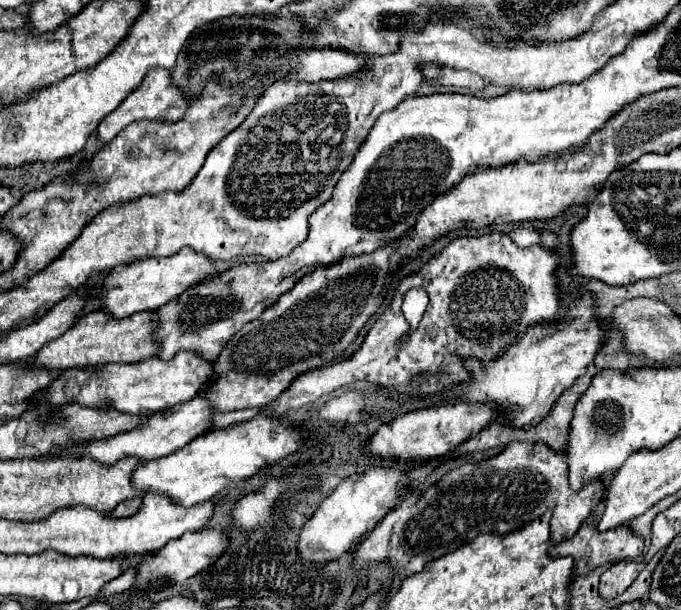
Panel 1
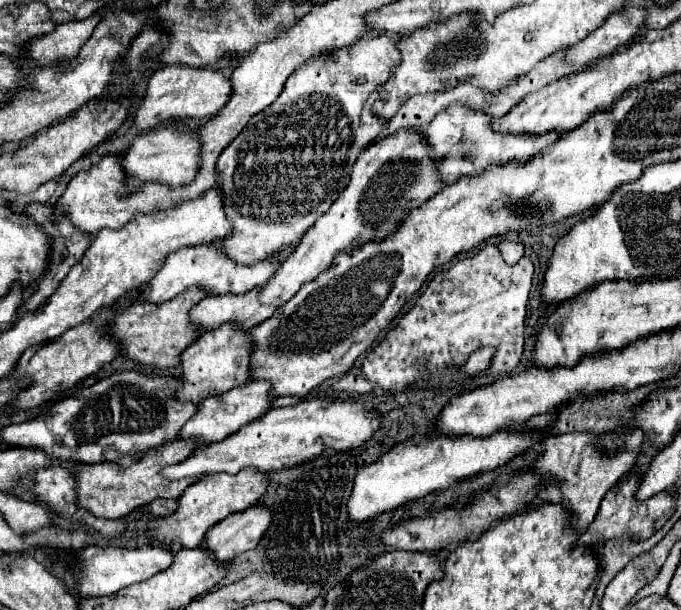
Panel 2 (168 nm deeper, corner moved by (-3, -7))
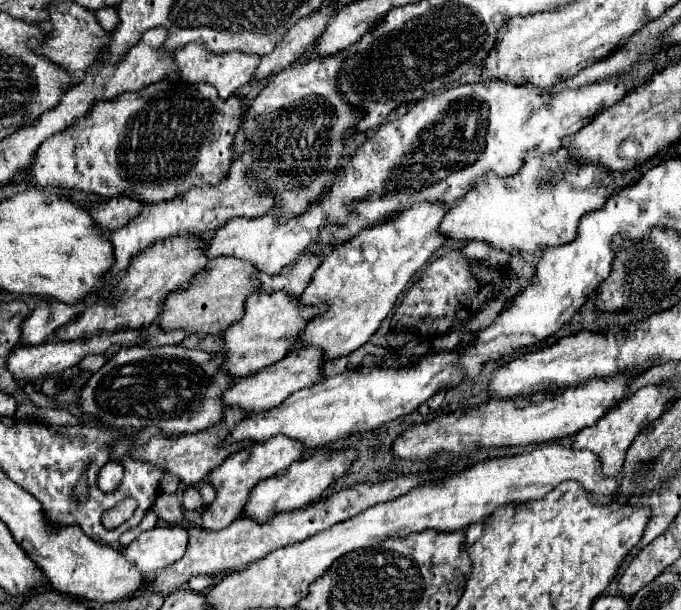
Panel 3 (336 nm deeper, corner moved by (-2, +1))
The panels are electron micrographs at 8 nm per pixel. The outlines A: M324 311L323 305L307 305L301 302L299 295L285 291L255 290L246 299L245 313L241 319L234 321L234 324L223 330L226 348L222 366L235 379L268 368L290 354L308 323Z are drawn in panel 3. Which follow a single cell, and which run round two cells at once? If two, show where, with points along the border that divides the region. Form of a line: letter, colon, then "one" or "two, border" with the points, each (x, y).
A: one

